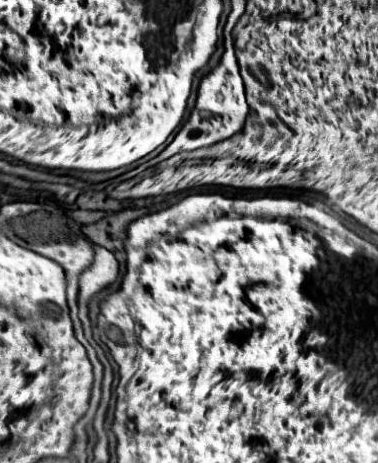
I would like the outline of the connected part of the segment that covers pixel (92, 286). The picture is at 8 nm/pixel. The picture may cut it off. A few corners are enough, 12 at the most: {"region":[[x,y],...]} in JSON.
{"region":[[99,246],[79,276],[83,308],[95,292],[119,276],[111,252]]}

